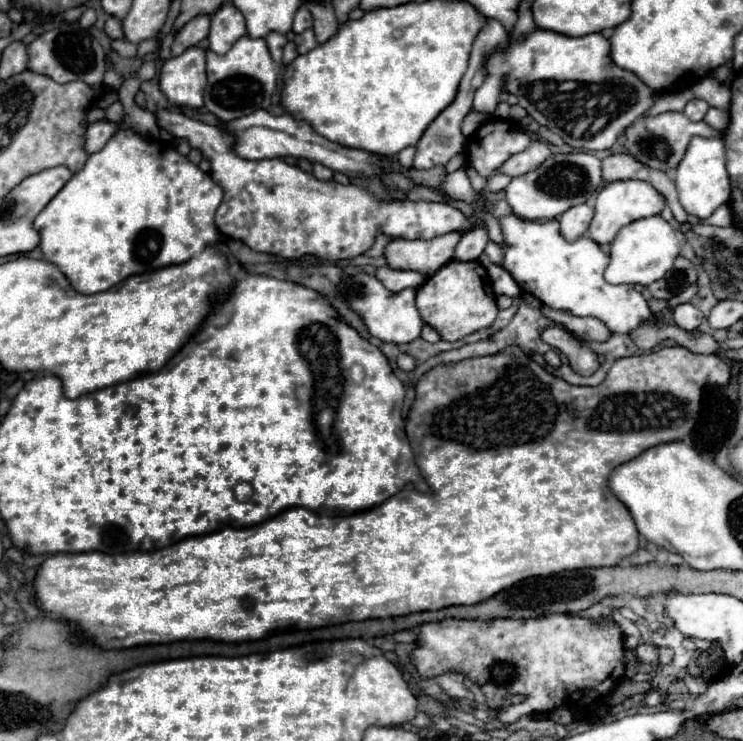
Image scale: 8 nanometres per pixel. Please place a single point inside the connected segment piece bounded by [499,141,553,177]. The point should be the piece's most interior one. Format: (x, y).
(526, 161)

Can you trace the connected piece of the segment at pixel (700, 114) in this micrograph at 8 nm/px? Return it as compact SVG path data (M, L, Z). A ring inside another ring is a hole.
M691 99L687 105L685 105L685 115L687 115L687 119L691 119L691 121L701 121L703 117L705 117L705 113L707 113L707 109L709 109L709 105L705 103L705 101L701 101L701 99Z

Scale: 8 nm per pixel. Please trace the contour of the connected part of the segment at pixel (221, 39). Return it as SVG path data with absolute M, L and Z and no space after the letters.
M225 3L211 17L211 31L207 37L209 49L219 55L227 53L231 49L231 45L245 33L247 33L247 27L245 27L245 19L243 19L241 11L235 5Z

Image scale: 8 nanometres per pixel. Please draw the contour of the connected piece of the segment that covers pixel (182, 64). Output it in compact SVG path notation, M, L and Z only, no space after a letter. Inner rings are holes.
M199 47L167 59L159 71L159 87L173 107L203 107L205 83L205 51Z

